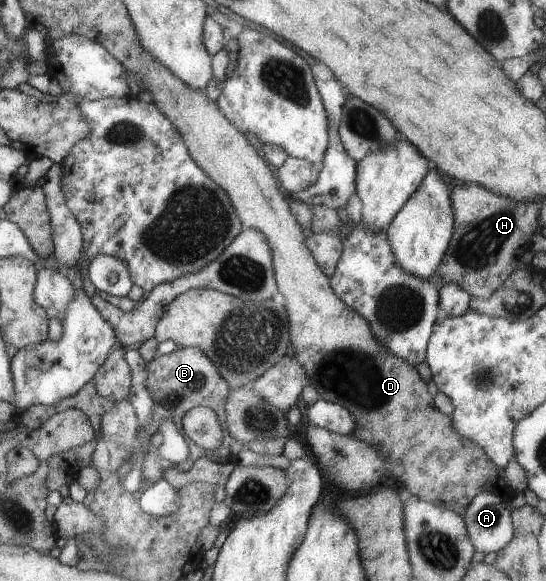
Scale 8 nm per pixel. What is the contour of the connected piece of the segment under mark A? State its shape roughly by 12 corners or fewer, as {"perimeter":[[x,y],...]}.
{"perimeter":[[478,491],[463,510],[477,551],[501,550],[514,537],[509,505]]}

